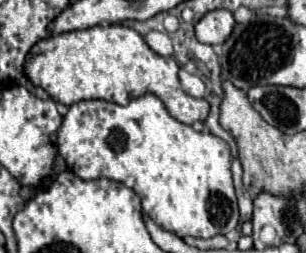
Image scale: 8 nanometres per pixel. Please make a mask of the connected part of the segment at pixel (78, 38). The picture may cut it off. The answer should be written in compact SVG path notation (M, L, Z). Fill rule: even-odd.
M121 24L93 26L93 28L85 28L85 30L53 34L49 38L37 42L29 50L23 70L33 86L41 86L55 102L61 102L67 106L81 102L81 100L107 100L107 102L115 102L115 104L125 106L131 98L137 98L137 96L151 92L157 98L161 98L165 108L169 110L169 114L183 124L193 124L197 120L203 122L209 114L209 104L203 98L193 98L181 90L179 78L177 78L177 72L179 72L177 62L173 58L163 58L163 56L155 54L145 44L141 34L137 34L135 30L121 26Z

